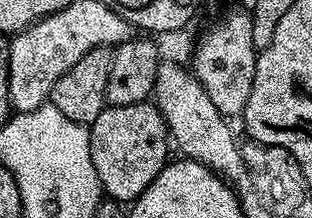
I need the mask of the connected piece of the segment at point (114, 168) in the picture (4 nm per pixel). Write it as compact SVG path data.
M145 102L130 106L106 106L98 118L88 128L90 138L90 158L94 158L94 170L98 170L98 182L103 195L112 202L134 202L158 178L158 174L169 163L170 137L168 126L155 103Z

